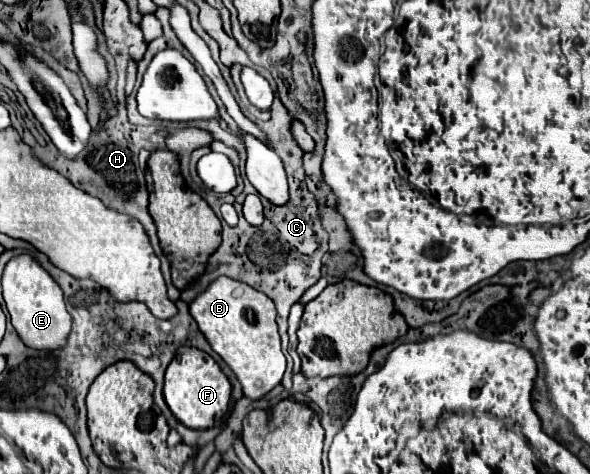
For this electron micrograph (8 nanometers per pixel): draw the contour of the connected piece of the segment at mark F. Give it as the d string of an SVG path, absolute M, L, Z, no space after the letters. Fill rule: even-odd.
M194 347L178 349L166 369L164 399L170 411L174 413L174 417L190 429L210 429L214 425L220 425L228 411L230 391L232 391L232 385L228 377L222 373L222 369L218 367L218 363L210 355ZM176 383L180 383L180 387Z

